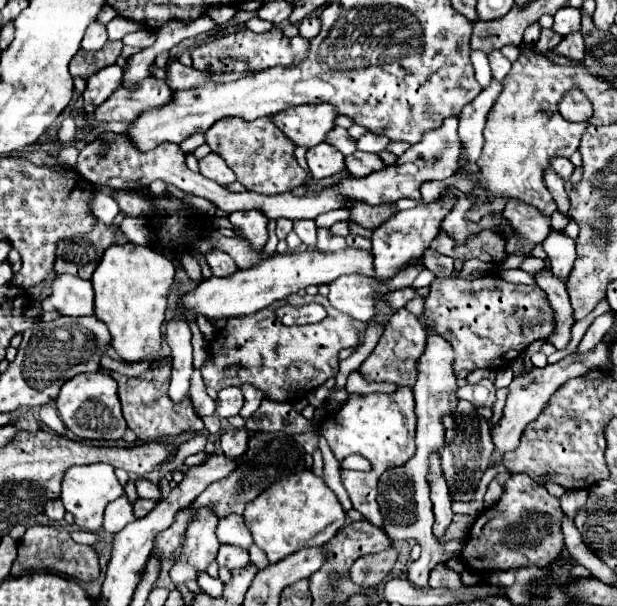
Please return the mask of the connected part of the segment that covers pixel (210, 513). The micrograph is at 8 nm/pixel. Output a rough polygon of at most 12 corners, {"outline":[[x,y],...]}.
{"outline":[[196,512],[182,554],[170,570],[174,584],[196,580],[216,560],[218,516]]}

